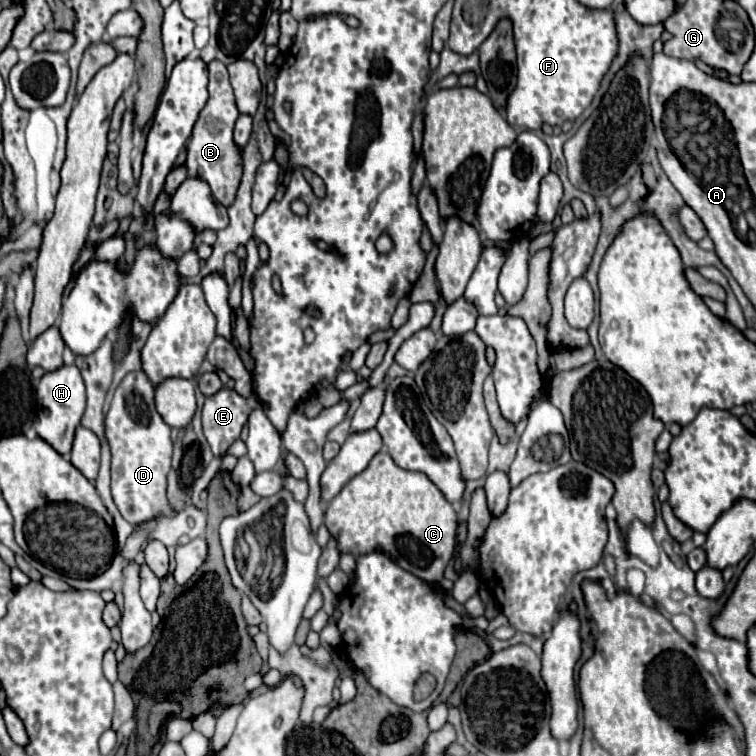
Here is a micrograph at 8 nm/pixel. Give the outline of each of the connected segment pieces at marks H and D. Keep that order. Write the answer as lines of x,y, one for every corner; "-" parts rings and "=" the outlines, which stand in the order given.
63,365
57,371
45,373
37,387
37,405
41,405
33,423
37,435
45,439
61,455
69,455
75,429
85,411
85,385
79,375
79,369
75,365
=
145,371
129,373
113,395
105,419
111,447
111,493
121,515
129,523
141,523
155,515
171,515
167,501
167,475
171,471
171,429
155,411
153,383

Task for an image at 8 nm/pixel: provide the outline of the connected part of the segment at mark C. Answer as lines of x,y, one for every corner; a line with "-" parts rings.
379,451
369,467
355,475
329,503
325,509
325,525
337,539
339,551
355,557
381,551
403,569
431,583
443,579
443,571
455,551
457,515
453,505
425,473
397,467
387,451

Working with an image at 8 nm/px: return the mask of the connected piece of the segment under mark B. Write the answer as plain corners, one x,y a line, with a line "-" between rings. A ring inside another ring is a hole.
211,61
209,63
209,101
193,127
191,139
185,145
185,151
187,151
185,167
189,177
205,181
211,187
215,201
219,201
225,207
229,207
235,201
237,189
243,177
243,151
233,139
233,127
237,117
239,117
239,109
235,103
233,87
229,83
227,67
221,61

